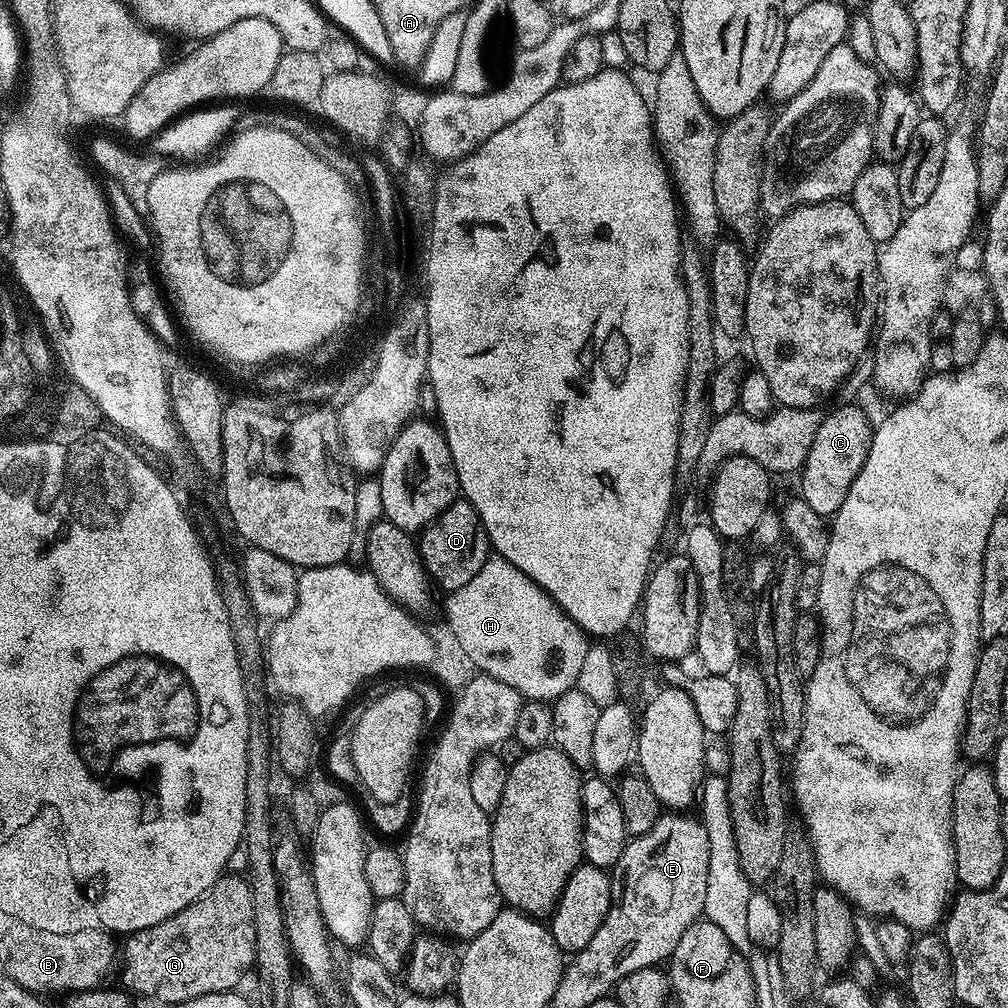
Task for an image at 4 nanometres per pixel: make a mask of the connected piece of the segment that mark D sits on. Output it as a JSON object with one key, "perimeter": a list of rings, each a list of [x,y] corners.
{"perimeter":[[[458,498],[436,521],[423,529],[418,536],[420,561],[428,572],[428,579],[445,593],[466,586],[478,570],[488,561],[490,545],[488,535],[469,500]]]}

